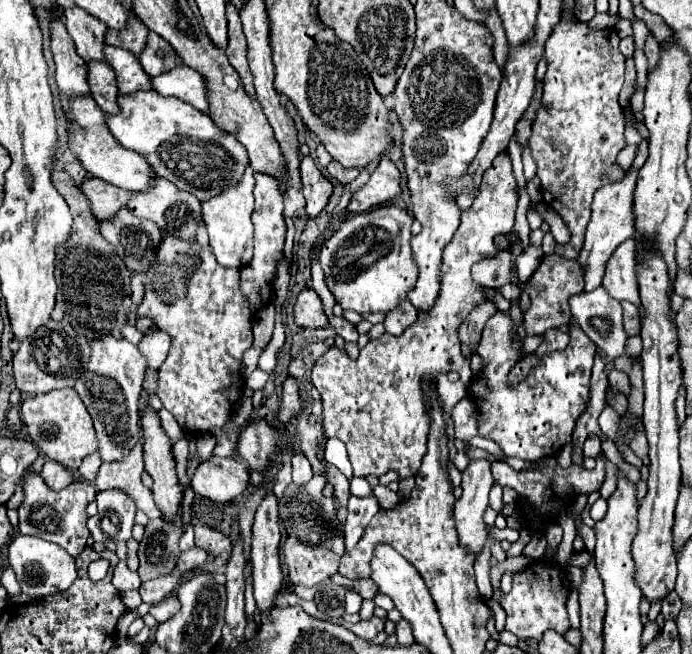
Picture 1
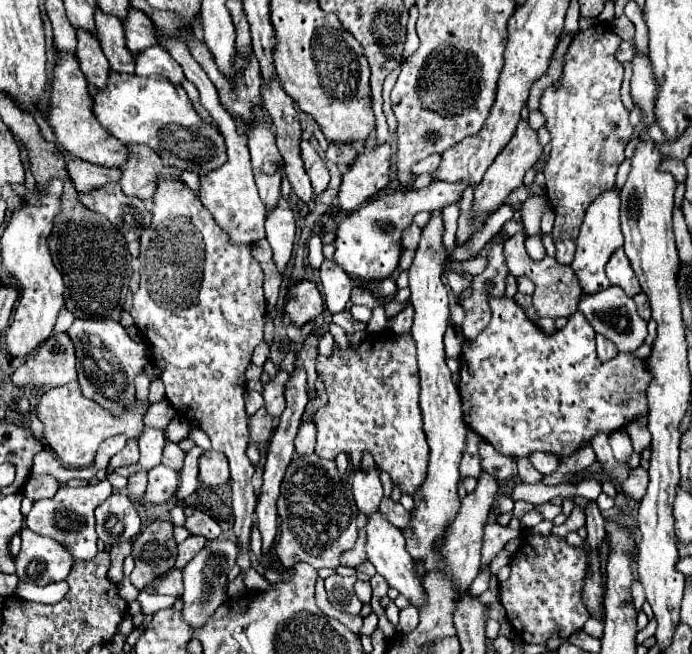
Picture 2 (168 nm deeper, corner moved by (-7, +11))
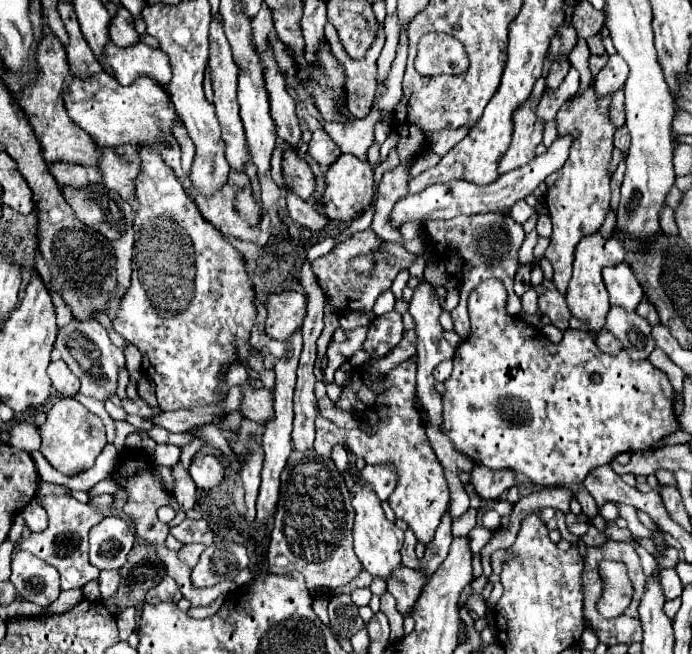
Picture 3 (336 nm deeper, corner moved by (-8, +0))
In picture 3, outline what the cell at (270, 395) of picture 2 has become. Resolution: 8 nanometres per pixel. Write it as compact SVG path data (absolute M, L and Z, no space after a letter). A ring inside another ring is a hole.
M243 384L243 400L239 406L243 418L265 424L265 420L273 416L273 396L269 396L269 392L267 388L257 390L251 384Z

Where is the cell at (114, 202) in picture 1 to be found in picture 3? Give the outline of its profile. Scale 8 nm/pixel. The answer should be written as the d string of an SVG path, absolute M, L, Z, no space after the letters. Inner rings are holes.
M51 162L49 172L57 180L57 184L69 184L69 186L75 186L75 188L83 188L83 184L101 182L101 174L97 172L95 166Z

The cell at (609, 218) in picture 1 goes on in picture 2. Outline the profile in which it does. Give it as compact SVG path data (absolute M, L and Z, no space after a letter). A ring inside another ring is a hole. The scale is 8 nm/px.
M614 187L610 191L600 193L600 197L596 197L592 201L592 205L586 209L586 217L578 235L578 249L576 249L576 257L572 261L572 269L576 271L580 285L584 289L584 293L596 293L600 289L606 289L610 285L606 273L604 273L604 265L608 263L610 255L622 247L624 243L624 235L620 229L620 189Z

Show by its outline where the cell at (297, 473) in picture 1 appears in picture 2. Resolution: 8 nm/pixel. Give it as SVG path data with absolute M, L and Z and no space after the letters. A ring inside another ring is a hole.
M304 423L300 429L298 429L298 435L296 435L296 453L298 455L312 455L314 453L314 445L316 445L316 429L310 423Z

